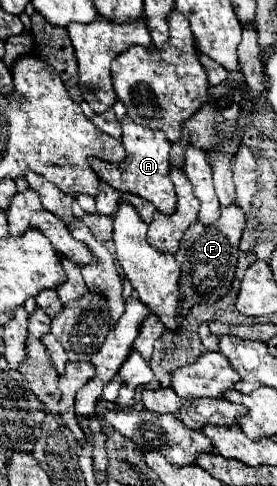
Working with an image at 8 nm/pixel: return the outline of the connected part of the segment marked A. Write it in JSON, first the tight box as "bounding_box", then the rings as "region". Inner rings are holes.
{"bounding_box":[91,117,175,215],"region":[[[123,117],[121,119],[121,129],[123,129],[123,137],[121,143],[125,145],[127,151],[127,159],[123,163],[105,163],[101,159],[93,159],[91,157],[91,167],[93,171],[107,181],[113,189],[117,191],[129,191],[135,193],[147,201],[151,201],[155,205],[157,211],[169,215],[171,211],[175,211],[175,191],[173,191],[173,183],[169,179],[169,141],[167,137],[163,137],[163,133],[135,125],[135,121],[131,121],[131,117]]]}

